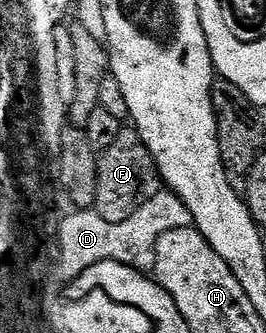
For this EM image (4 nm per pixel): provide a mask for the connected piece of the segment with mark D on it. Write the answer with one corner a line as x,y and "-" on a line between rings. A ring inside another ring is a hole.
163,190
152,194
132,218
124,222
108,222
93,210
74,210
71,216
63,215
58,226
58,252
62,256
62,276
66,282
73,282
84,270
105,260
120,262
137,272
146,274
156,262
156,242
168,234
168,230
184,230
194,223
192,210
175,192

